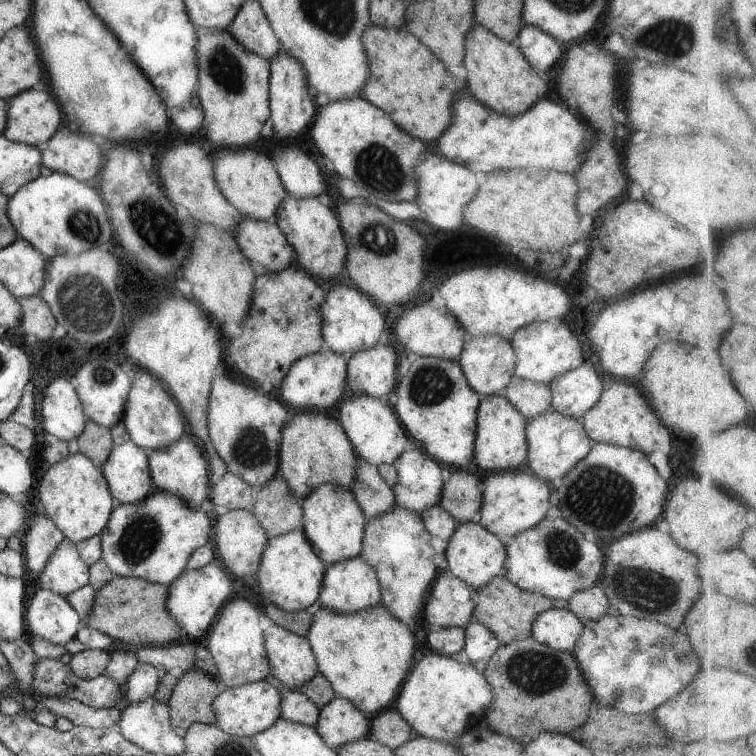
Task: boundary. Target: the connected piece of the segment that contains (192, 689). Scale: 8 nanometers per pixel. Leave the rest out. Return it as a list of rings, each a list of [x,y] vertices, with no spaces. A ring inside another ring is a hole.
[[[189,670],[184,672],[184,676],[180,678],[173,687],[169,702],[169,714],[171,724],[177,736],[184,738],[188,728],[195,723],[203,723],[206,725],[215,725],[216,718],[212,709],[212,702],[221,694],[222,687],[213,676],[198,670]]]

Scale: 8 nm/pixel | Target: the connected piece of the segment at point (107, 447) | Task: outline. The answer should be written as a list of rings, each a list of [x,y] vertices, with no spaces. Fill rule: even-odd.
[[[89,419],[78,438],[79,453],[86,456],[95,466],[102,467],[113,448],[111,430],[99,426]]]

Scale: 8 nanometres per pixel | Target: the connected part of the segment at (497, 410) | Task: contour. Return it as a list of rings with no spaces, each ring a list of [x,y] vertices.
[[[502,395],[482,398],[477,409],[473,461],[484,472],[510,473],[527,470],[527,422],[522,414]]]

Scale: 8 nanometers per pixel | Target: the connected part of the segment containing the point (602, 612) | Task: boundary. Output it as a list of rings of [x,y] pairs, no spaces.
[[[595,586],[577,591],[569,599],[567,610],[572,612],[583,624],[586,624],[607,616],[610,607],[604,592]]]

